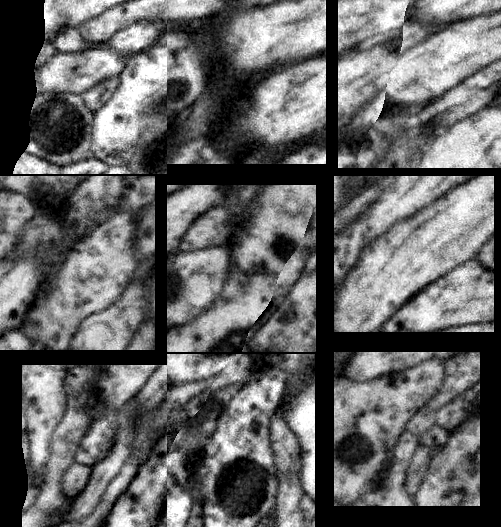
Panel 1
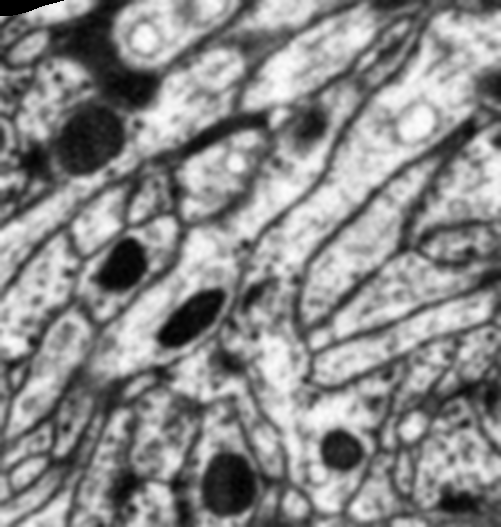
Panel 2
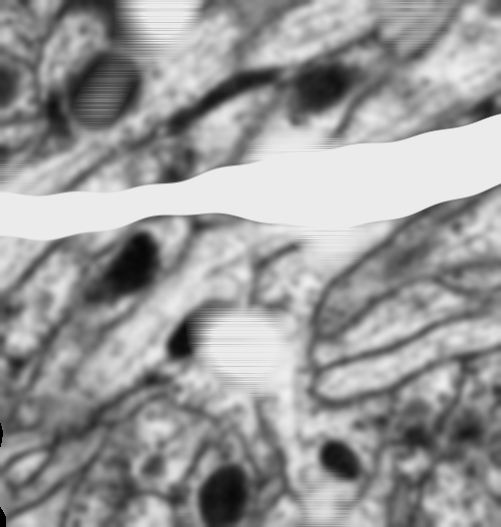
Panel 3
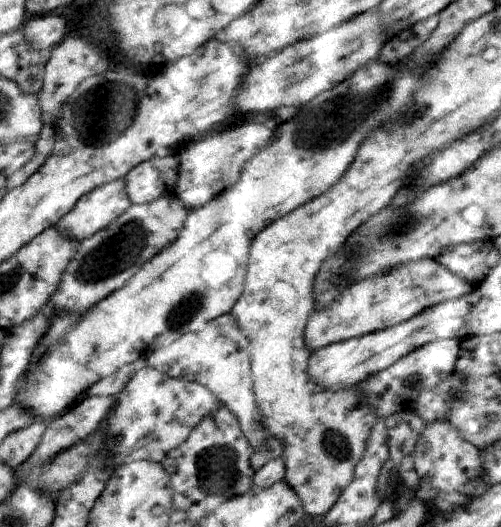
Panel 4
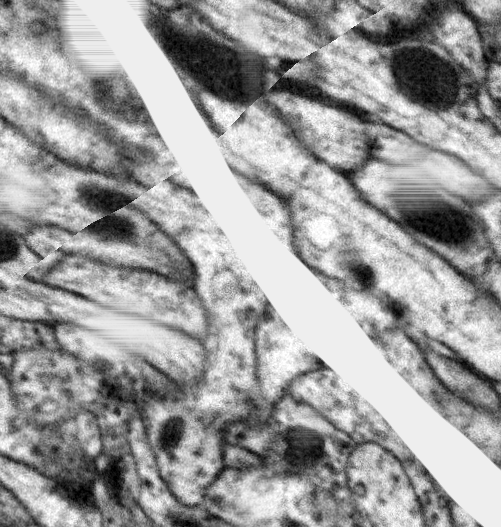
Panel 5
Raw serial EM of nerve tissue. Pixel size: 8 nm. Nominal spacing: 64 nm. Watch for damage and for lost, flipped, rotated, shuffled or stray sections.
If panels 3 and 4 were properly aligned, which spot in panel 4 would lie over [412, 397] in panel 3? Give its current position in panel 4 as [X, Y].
[408, 372]

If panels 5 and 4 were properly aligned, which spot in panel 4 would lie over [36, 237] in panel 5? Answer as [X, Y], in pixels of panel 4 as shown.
[485, 257]

